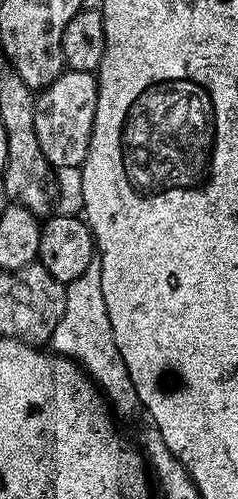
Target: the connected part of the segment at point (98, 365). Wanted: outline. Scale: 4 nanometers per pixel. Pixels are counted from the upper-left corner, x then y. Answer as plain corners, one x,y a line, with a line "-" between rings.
93,263
86,267
86,271
82,271
82,275
78,275
78,279
67,282
65,299
65,313
54,328
50,340
51,352
76,362
91,377
93,385
100,390
117,418
132,417
136,412
141,412
138,391
134,391
130,371
126,371
126,363
122,363
118,343
114,343
110,315
106,315
106,299
102,299
102,271
99,264

